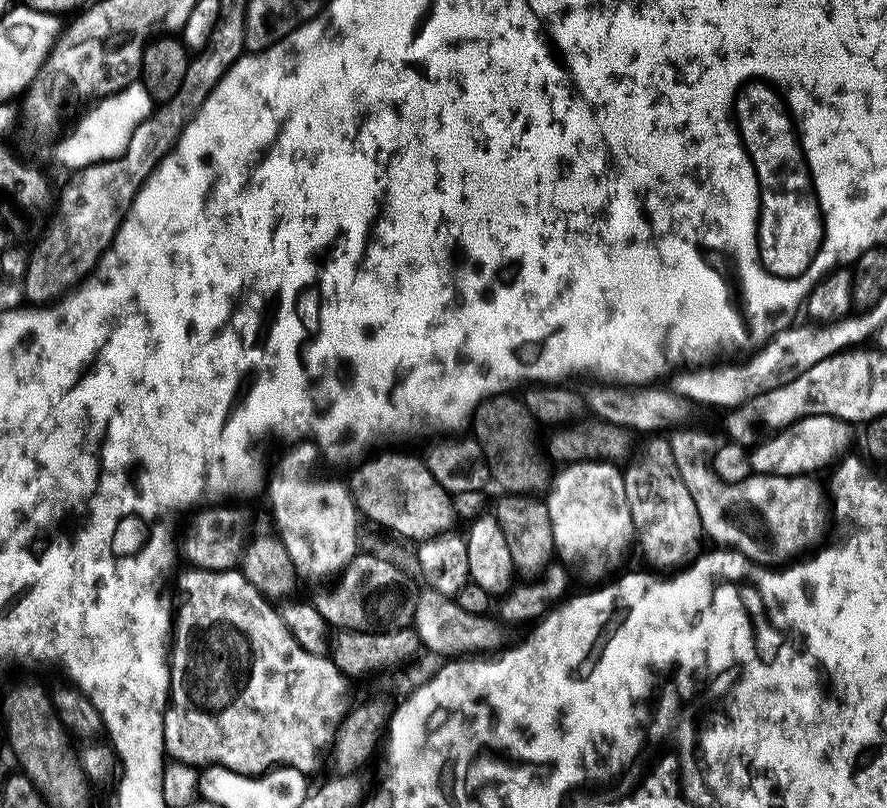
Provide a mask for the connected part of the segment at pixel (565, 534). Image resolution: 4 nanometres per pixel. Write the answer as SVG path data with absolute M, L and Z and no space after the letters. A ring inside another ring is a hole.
M601 459L578 460L574 464L563 465L560 473L551 477L546 503L552 547L561 561L572 565L587 560L584 564L586 569L600 572L627 550L628 543L633 543L634 529L630 502L626 502L624 473L616 466Z

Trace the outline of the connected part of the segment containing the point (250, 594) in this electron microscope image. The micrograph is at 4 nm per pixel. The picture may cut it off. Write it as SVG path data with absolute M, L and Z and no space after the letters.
M193 567L192 572L184 572L180 576L180 600L178 596L178 603L174 608L174 631L170 637L170 659L168 661L168 669L172 675L172 691L168 694L168 708L164 712L164 750L165 753L173 761L176 761L179 756L184 756L180 762L182 764L195 764L197 766L207 766L211 764L220 764L223 767L233 768L238 772L246 775L255 775L257 773L264 773L270 768L275 768L277 765L292 765L299 769L300 772L305 774L312 774L312 771L320 764L320 752L327 753L333 746L333 740L336 737L336 731L340 726L340 721L345 718L346 713L349 711L350 704L348 704L348 683L349 677L340 671L340 668L331 660L327 655L319 656L312 654L310 650L306 650L298 641L294 634L290 632L286 626L286 622L280 617L277 605L273 601L264 597L255 586L244 577L243 571L237 570L235 567L230 568L198 568Z

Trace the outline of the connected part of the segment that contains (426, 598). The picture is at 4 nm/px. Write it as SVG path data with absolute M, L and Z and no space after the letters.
M425 587L423 591L416 596L416 609L412 612L411 623L425 649L428 647L430 651L444 656L440 658L456 658L461 654L488 654L505 643L503 640L508 632L494 617L462 610L455 599L438 594L430 587Z

